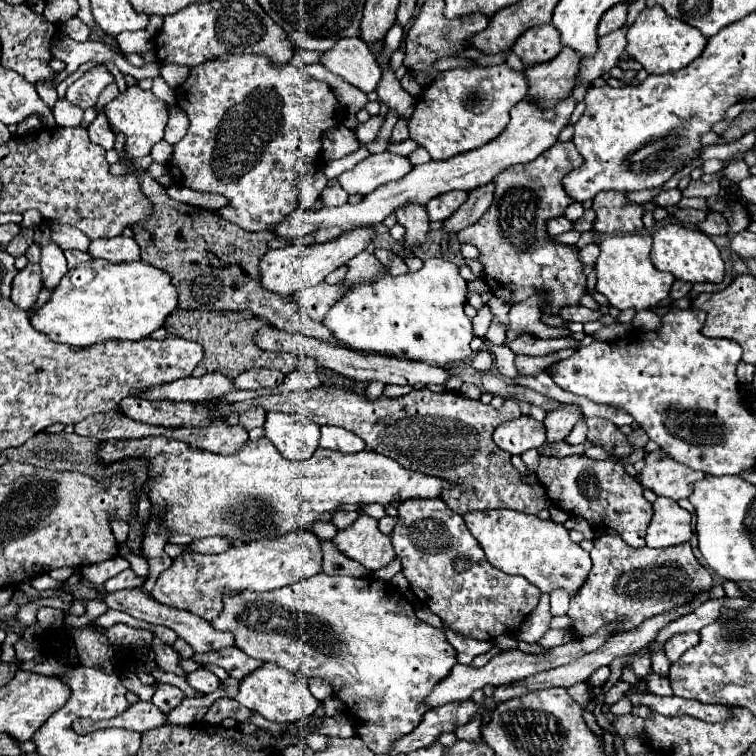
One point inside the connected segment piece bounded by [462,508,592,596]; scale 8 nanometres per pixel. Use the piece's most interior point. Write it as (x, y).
(516, 543)

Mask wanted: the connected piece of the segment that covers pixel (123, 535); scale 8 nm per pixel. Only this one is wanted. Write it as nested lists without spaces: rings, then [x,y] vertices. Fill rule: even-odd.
[[[114,520],[114,522],[112,522],[112,532],[114,532],[114,536],[116,536],[118,544],[122,544],[122,542],[126,542],[126,540],[128,540],[128,532],[130,532],[130,526],[128,526],[128,522],[120,522],[120,520]]]

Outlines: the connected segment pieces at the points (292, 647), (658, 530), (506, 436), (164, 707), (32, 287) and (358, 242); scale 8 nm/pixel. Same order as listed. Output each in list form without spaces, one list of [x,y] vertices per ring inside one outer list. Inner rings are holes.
[[[320,572],[320,574],[312,576],[312,578],[306,578],[306,580],[300,580],[296,584],[290,584],[290,586],[284,586],[284,588],[278,588],[278,590],[270,590],[270,592],[250,592],[250,590],[244,590],[242,594],[224,594],[222,602],[224,602],[222,614],[212,620],[212,626],[216,630],[222,630],[222,632],[232,632],[234,634],[234,646],[240,648],[240,650],[244,650],[250,658],[256,658],[256,660],[262,660],[262,662],[276,662],[278,666],[282,666],[282,668],[286,668],[290,672],[300,672],[306,678],[318,676],[318,678],[328,680],[332,684],[332,688],[334,688],[334,694],[344,702],[346,712],[354,718],[354,722],[360,722],[360,724],[356,724],[356,736],[362,738],[366,742],[366,746],[374,754],[388,754],[390,752],[390,742],[394,742],[396,738],[400,738],[404,734],[410,734],[420,724],[424,712],[428,710],[424,706],[424,698],[430,694],[430,690],[436,686],[438,680],[446,678],[446,674],[456,664],[456,650],[448,644],[446,636],[440,630],[432,628],[430,624],[418,620],[416,614],[414,614],[412,604],[398,590],[392,592],[390,584],[378,582],[374,578],[328,576],[328,574]]]
[[[656,498],[654,516],[648,526],[646,546],[666,548],[674,544],[684,544],[692,536],[692,514],[678,506],[670,498]]]
[[[522,416],[514,422],[504,422],[494,432],[494,442],[510,454],[522,454],[530,448],[546,444],[546,428],[530,416]]]
[[[158,684],[156,692],[152,696],[152,704],[156,704],[162,712],[170,712],[174,710],[182,700],[184,700],[184,692],[172,684]]]
[[[28,264],[24,270],[20,270],[12,282],[12,302],[20,310],[30,310],[32,304],[36,302],[38,292],[42,290],[40,282],[40,266],[38,264]]]
[[[364,226],[362,230],[348,230],[346,234],[340,234],[334,238],[334,242],[324,242],[324,244],[314,244],[314,246],[300,246],[300,244],[290,244],[278,250],[270,250],[262,260],[260,260],[260,282],[266,286],[270,292],[278,294],[292,294],[310,286],[320,284],[332,270],[338,266],[344,266],[350,258],[366,250],[366,246],[374,240],[374,226]]]

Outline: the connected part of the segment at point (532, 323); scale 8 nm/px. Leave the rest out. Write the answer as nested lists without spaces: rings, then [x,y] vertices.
[[[536,296],[536,298],[528,298],[520,304],[514,304],[508,314],[508,330],[512,330],[512,332],[526,330],[528,334],[532,334],[536,338],[568,338],[568,336],[572,336],[572,332],[566,328],[552,328],[540,321],[542,302],[544,302],[544,296]]]

